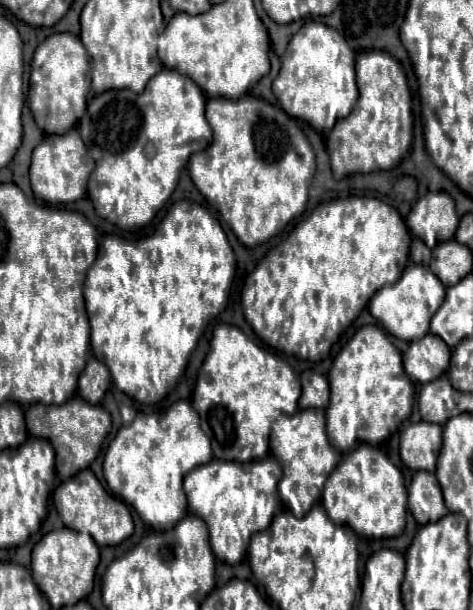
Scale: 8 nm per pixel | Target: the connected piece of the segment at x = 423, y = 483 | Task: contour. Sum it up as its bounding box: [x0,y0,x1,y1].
[409,471,449,525]

